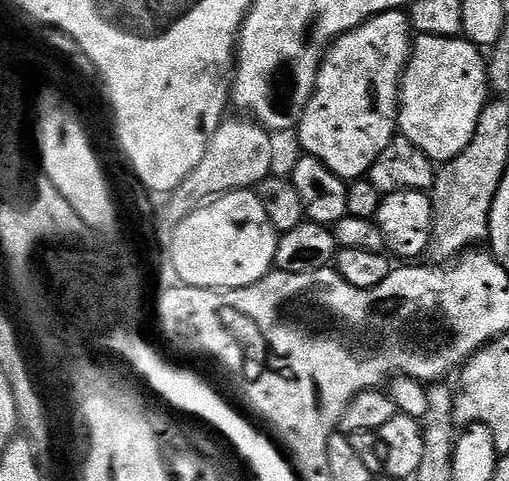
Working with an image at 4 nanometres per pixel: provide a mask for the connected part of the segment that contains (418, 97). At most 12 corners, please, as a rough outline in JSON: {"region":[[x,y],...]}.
{"region":[[419,35],[398,130],[436,164],[469,145],[487,63],[462,37]]}

